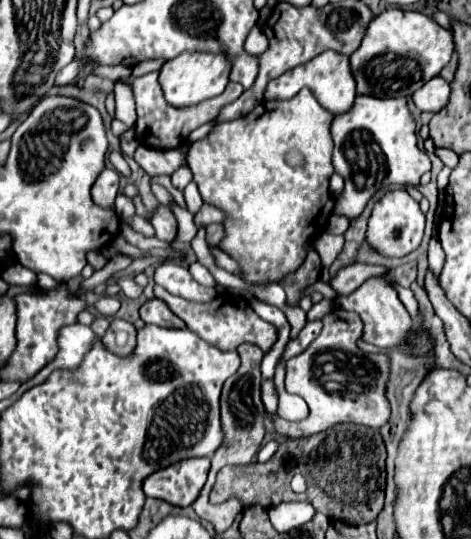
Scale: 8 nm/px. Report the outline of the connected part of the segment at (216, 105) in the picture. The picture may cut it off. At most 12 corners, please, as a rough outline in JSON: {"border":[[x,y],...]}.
{"border":[[158,72],[129,77],[138,142],[178,148],[244,92],[240,84],[196,106],[164,100]]}

